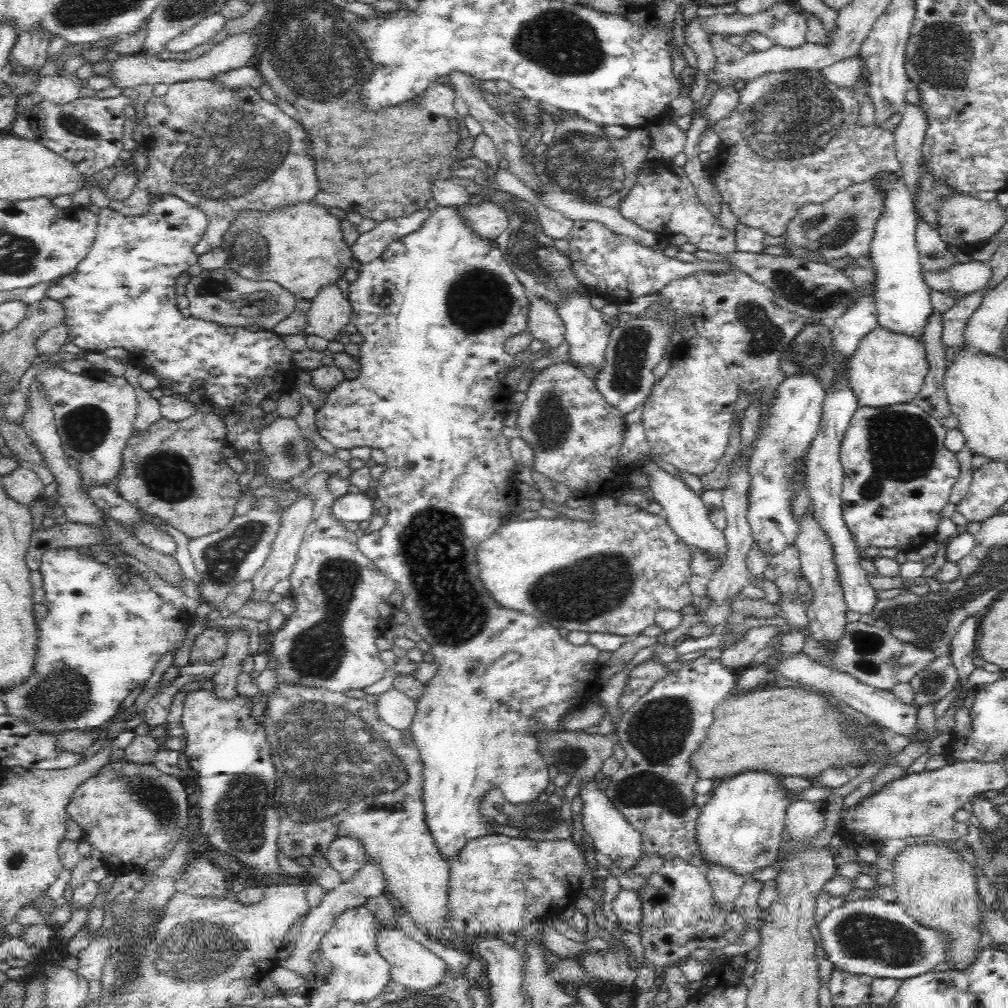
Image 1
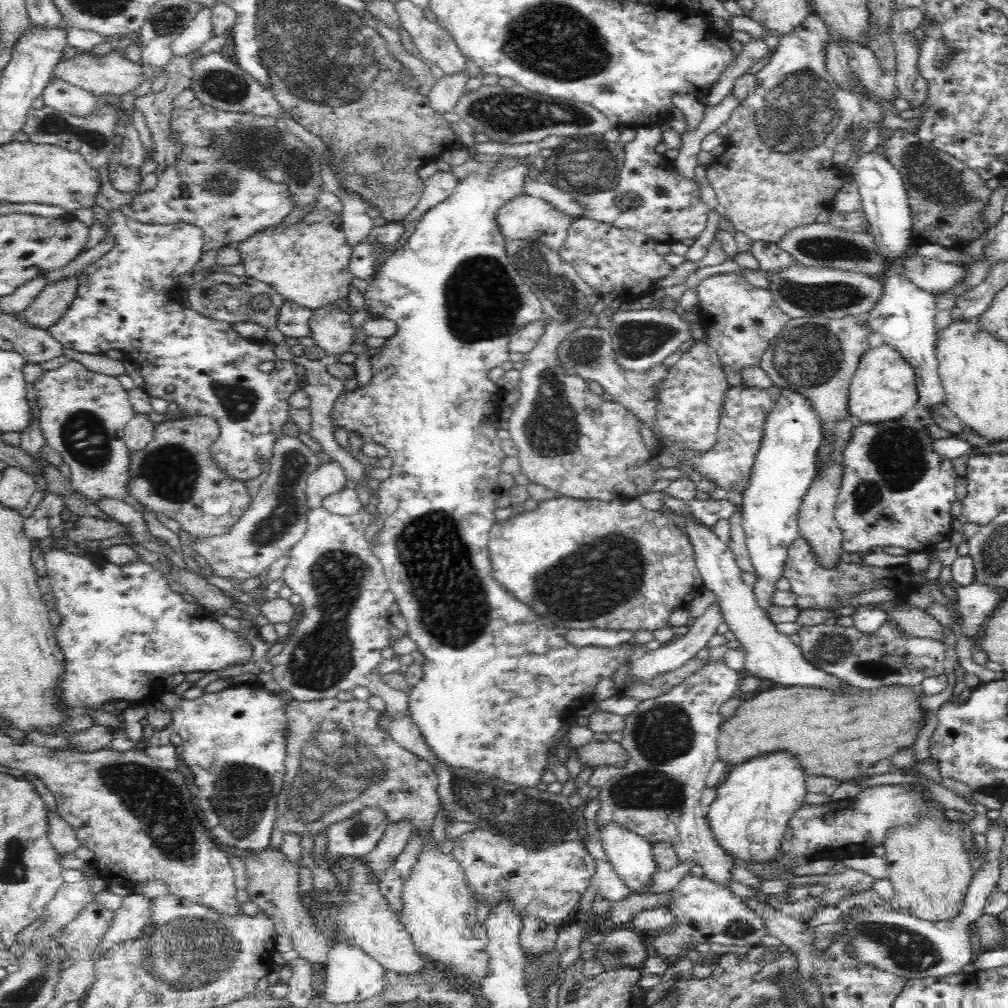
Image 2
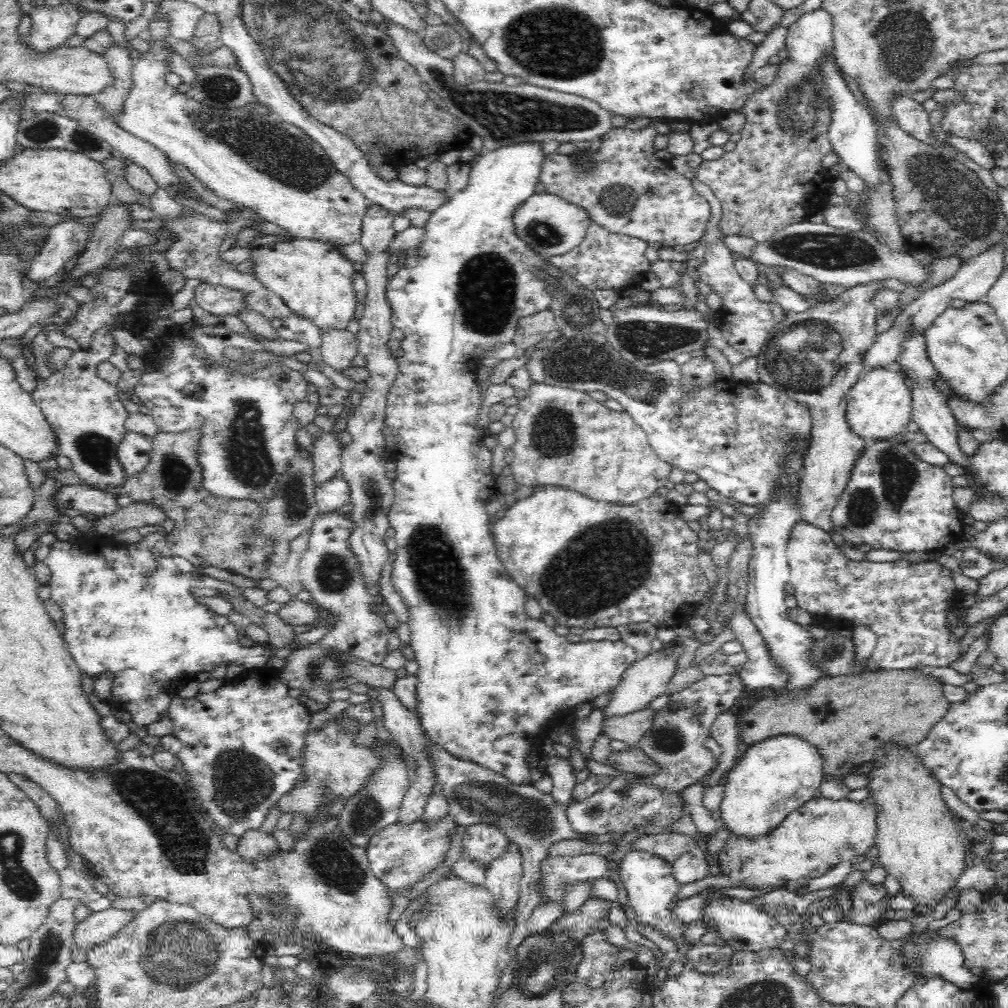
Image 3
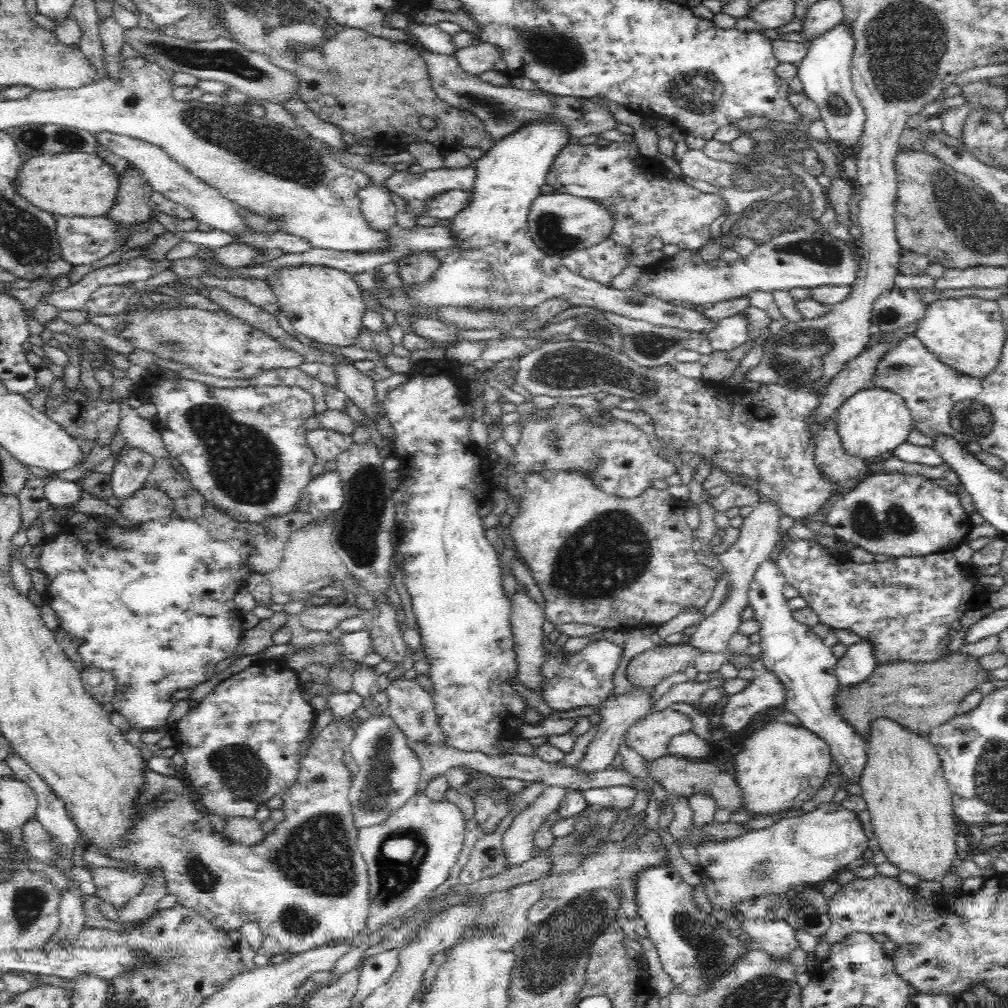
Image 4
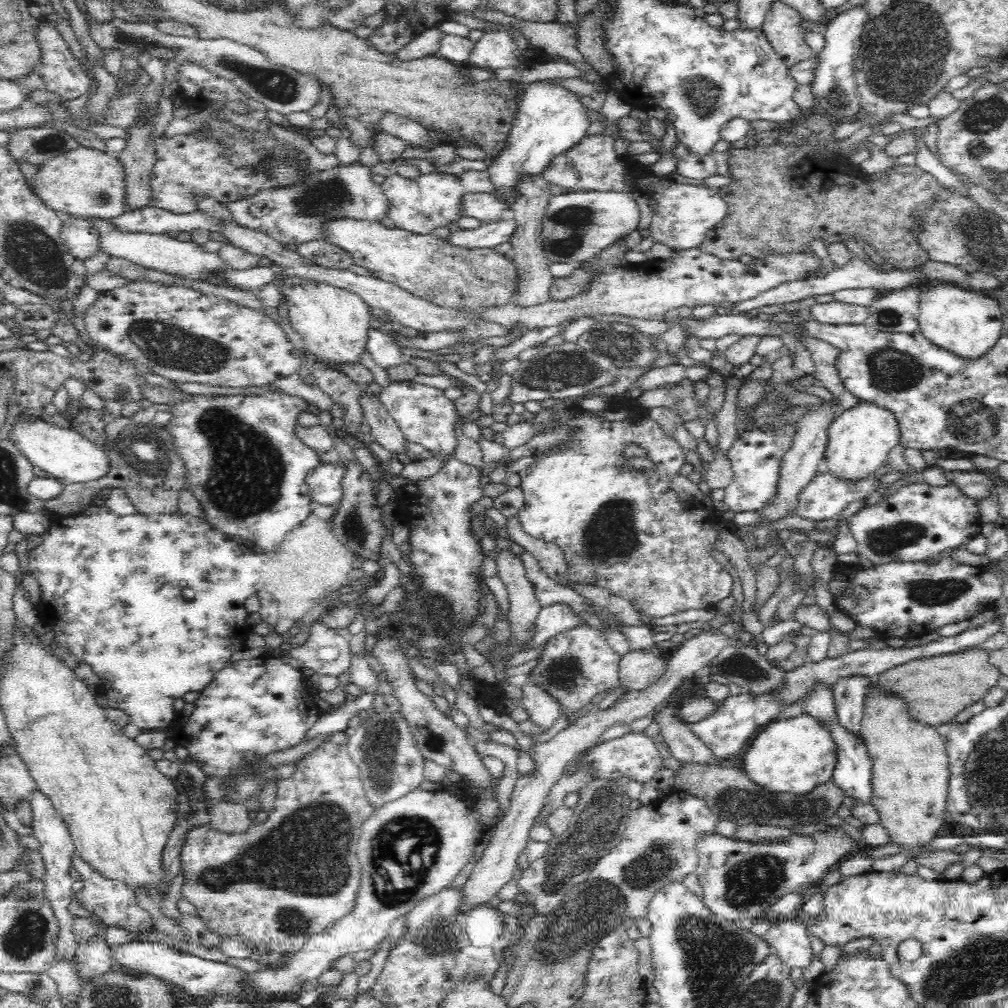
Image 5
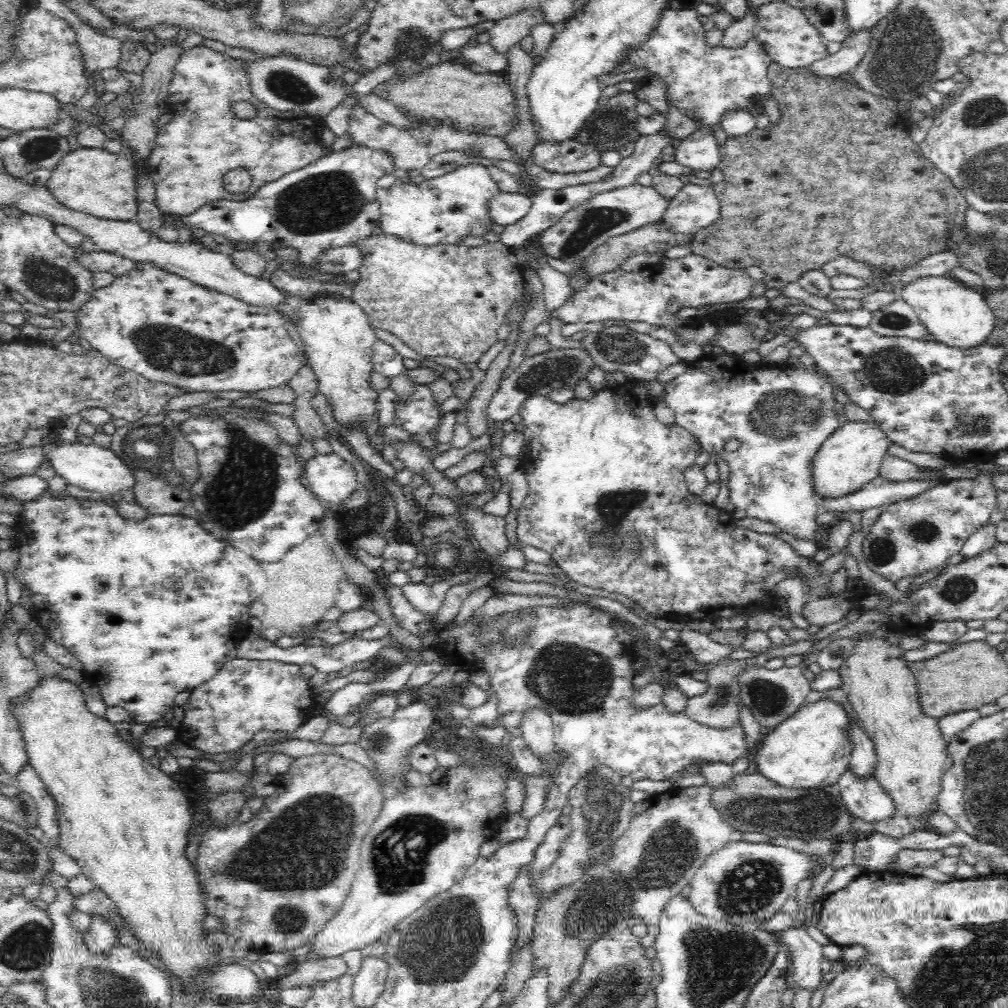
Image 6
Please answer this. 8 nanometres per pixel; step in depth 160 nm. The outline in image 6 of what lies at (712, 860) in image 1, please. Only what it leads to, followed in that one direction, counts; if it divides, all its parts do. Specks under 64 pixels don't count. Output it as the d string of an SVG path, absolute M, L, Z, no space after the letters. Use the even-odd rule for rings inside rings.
M823 698L814 703L800 707L792 716L776 728L765 731L766 736L754 756L754 770L764 778L782 788L815 789L816 787L836 784L838 777L850 763L852 743L848 739L848 715L843 706Z

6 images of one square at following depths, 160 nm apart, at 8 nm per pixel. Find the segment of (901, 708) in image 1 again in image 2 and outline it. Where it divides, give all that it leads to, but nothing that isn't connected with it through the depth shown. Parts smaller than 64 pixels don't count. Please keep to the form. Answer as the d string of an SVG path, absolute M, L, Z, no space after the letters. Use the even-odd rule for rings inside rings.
M677 501L672 505L675 512L684 518L683 533L688 537L695 552L695 563L703 578L703 590L714 592L719 600L725 617L723 629L732 631L736 640L740 640L746 647L743 673L780 682L784 687L804 686L814 690L827 690L831 694L844 694L845 692L845 696L848 696L852 692L850 688L853 688L848 681L809 664L800 646L791 642L788 635L778 632L776 626L765 616L765 610L759 606L753 586L743 581L741 570L734 558L734 551L730 549L728 542L718 539L712 527L702 526L700 522L691 518L690 507Z

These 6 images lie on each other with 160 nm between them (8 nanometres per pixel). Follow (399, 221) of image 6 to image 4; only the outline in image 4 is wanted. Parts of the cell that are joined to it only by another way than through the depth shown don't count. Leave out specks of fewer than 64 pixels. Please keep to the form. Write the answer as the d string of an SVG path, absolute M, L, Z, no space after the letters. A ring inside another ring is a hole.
M474 166L466 168L429 169L422 174L410 174L408 171L396 172L386 187L398 194L406 202L406 213L414 218L421 216L423 202L432 195L460 190L470 192L476 180Z

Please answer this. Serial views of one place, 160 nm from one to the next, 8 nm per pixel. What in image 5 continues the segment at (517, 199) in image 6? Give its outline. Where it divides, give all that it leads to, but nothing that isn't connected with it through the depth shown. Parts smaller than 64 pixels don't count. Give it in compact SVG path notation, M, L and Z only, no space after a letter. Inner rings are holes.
M466 193L460 197L458 206L462 217L457 223L462 229L474 229L482 223L514 218L510 206L491 193Z

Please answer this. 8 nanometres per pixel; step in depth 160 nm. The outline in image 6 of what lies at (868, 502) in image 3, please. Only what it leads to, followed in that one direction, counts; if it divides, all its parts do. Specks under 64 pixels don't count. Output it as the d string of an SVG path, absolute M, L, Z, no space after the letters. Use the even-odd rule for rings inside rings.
M980 474L974 478L948 480L924 489L919 495L890 503L862 540L866 564L893 583L942 566L946 559L960 552L969 536L989 521L996 508L996 495L991 487L991 476Z

